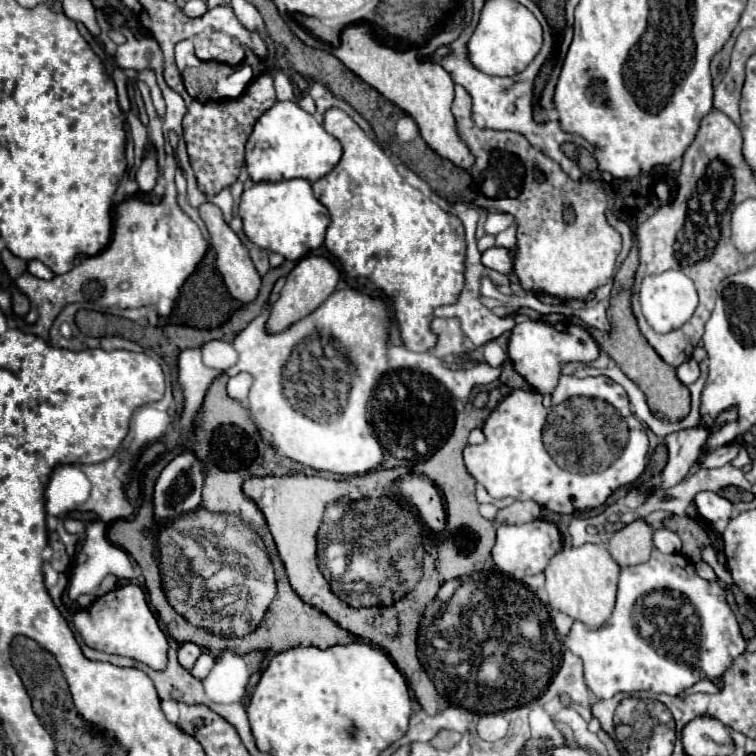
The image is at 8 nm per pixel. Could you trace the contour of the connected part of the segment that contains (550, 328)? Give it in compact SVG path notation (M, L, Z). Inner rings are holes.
M528 320L516 324L508 342L508 356L516 368L516 372L542 394L544 404L550 406L552 392L560 378L560 368L564 362L592 362L598 358L598 344L594 338L580 326L570 322L546 324L542 320Z

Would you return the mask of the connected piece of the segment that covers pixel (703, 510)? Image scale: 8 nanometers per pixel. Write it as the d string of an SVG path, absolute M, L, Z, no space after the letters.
M700 492L700 494L696 494L694 502L696 502L696 508L698 508L700 516L706 518L708 522L712 522L712 524L717 522L714 529L722 534L728 524L724 520L728 520L732 516L732 510L734 510L732 504L726 498L718 496L716 492Z

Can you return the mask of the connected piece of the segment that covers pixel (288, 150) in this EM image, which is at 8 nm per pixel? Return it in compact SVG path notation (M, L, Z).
M276 102L266 110L246 142L246 170L250 178L258 182L282 182L292 178L304 178L316 182L326 176L342 156L340 142L330 136L324 126L308 112L304 112L296 102Z

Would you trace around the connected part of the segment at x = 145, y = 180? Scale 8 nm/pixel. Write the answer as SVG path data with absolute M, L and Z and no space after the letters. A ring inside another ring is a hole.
M148 148L142 166L136 172L136 182L140 192L152 192L158 180L158 166L156 166L156 154L152 148Z

